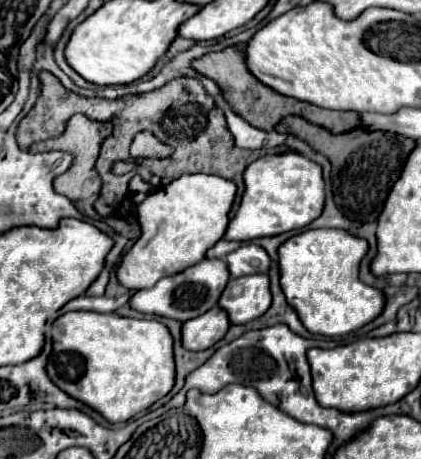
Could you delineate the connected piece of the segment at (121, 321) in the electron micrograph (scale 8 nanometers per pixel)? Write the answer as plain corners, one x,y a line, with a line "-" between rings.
72,311
56,319
52,329
54,353
48,361
50,379
74,399
96,409
110,423
124,423
132,419
138,411
146,411
152,403
166,397
176,381
174,363
174,339
168,327
160,321
130,319
116,313
96,313
96,311

